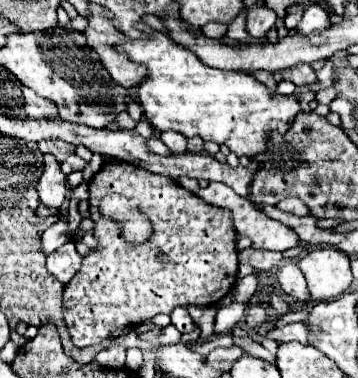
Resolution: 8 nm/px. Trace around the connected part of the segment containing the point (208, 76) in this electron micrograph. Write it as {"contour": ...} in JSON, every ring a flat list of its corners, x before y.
{"contour":[[138,22,136,28,146,34,146,38,124,38,118,44,114,44,114,50,118,54,128,56,134,64,140,64,148,70,146,78,136,86,138,90,138,102,144,110,146,120,152,124,154,130,176,130,184,134,186,138,200,136,204,142,212,140,216,144,226,144,236,156,256,156,262,150,266,150,266,136,270,130,286,132,294,120,294,116,300,112,296,94,282,96,282,94,270,94,264,84,260,84,254,76,242,74,242,72,226,72,216,70,200,62,200,58,190,52,188,48,172,42,162,32,154,32,144,22]]}

